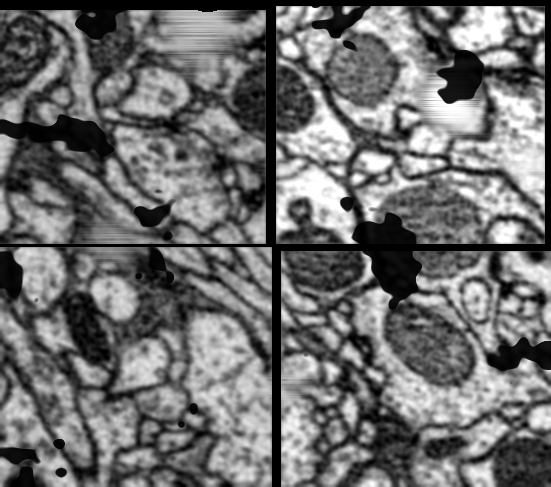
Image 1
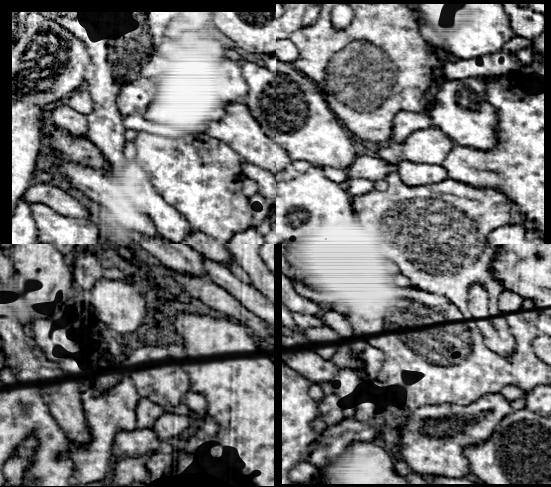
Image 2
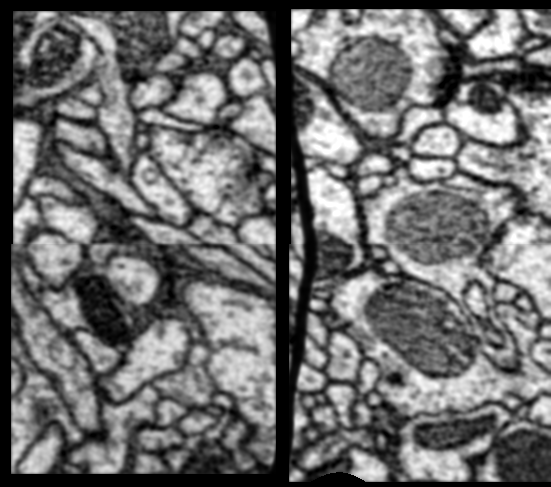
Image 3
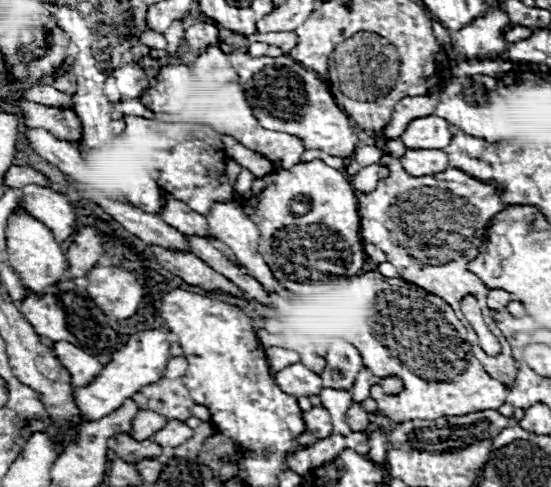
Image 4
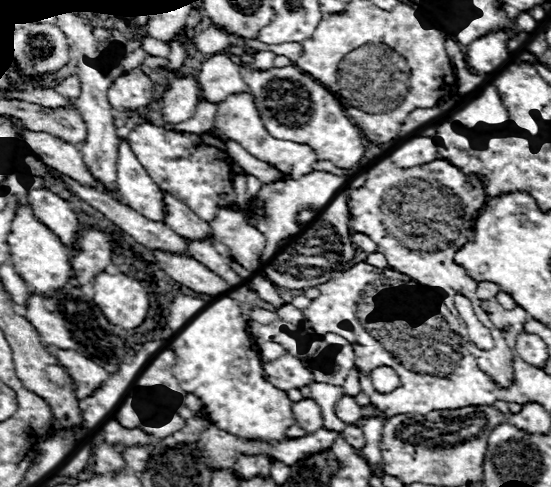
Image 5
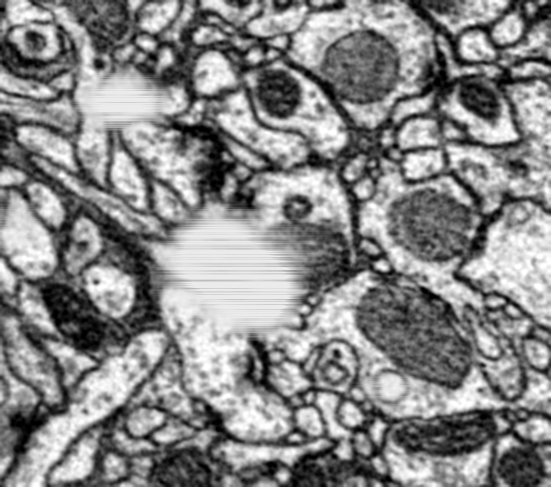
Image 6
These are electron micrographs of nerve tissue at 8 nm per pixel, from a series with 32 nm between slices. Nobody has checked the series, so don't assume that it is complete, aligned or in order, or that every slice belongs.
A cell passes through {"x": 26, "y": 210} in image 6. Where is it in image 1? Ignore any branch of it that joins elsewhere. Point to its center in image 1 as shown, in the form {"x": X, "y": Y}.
{"x": 42, "y": 272}

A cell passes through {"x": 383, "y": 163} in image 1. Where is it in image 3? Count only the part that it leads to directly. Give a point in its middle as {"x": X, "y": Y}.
{"x": 374, "y": 164}

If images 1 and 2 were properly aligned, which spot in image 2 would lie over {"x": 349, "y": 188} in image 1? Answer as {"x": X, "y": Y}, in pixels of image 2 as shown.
{"x": 350, "y": 195}

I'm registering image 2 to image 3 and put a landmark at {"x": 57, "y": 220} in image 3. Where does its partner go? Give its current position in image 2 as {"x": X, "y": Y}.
{"x": 52, "y": 232}

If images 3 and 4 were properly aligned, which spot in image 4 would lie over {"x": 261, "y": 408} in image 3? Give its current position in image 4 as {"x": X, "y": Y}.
{"x": 237, "y": 421}

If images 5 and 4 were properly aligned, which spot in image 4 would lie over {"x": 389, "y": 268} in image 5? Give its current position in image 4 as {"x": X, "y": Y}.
{"x": 396, "y": 276}

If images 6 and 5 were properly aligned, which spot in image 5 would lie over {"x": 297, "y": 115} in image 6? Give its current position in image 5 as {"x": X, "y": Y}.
{"x": 306, "y": 125}

